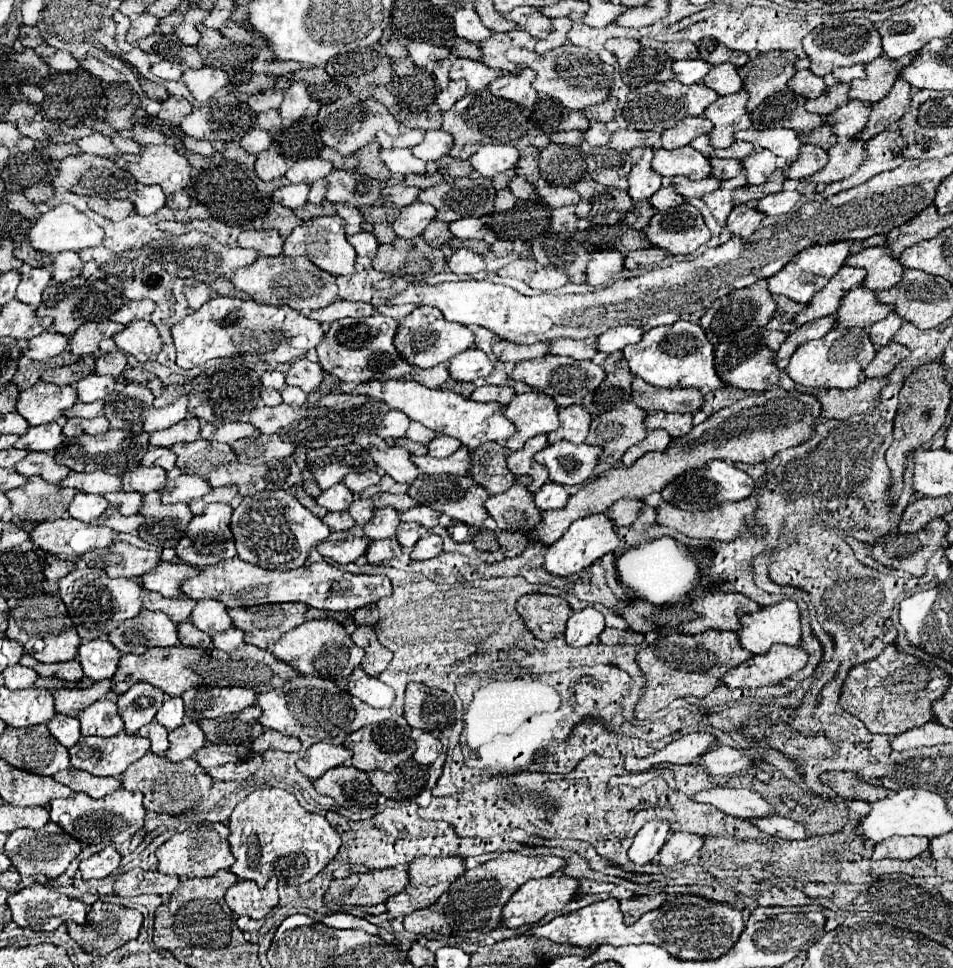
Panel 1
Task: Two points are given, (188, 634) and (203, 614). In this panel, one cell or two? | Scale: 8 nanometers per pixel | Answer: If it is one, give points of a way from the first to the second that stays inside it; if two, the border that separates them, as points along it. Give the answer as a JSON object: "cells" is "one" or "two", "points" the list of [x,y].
{"cells":"two","points":[[190,621],[197,628],[199,628],[200,631],[212,635]]}

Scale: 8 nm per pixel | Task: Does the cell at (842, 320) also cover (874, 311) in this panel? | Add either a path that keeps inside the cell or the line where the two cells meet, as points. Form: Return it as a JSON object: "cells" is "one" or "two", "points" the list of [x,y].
{"cells":"one","points":[[857,316]]}

